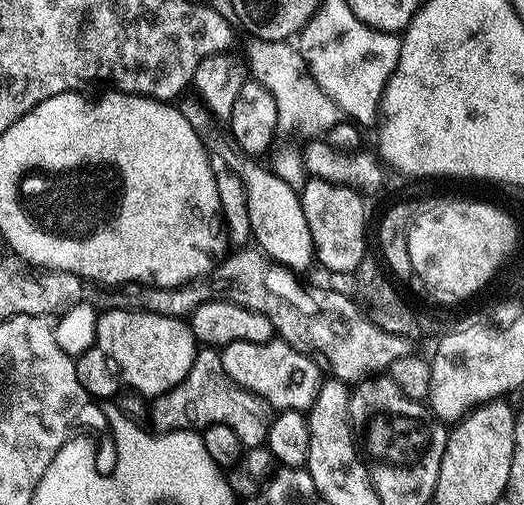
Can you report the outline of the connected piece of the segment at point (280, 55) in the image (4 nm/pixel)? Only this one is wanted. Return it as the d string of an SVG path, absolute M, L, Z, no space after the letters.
M250 36L246 42L243 55L250 78L260 83L275 99L277 128L280 132L297 131L306 137L319 137L337 125L341 119L340 109L327 95L323 95L322 89L309 73L300 50L292 42Z

